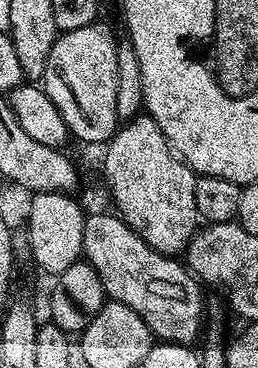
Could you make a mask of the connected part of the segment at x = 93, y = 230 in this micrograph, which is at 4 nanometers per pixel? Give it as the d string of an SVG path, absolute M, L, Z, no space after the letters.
M95 213L85 216L85 233L83 235L83 257L87 264L97 271L103 284L104 294L117 303L125 303L125 307L137 311L141 319L149 327L152 338L160 342L168 341L178 345L194 346L200 340L205 329L203 321L203 293L200 282L196 280L190 269L182 260L174 256L159 253L141 235L137 235L123 221L122 217L111 213Z

